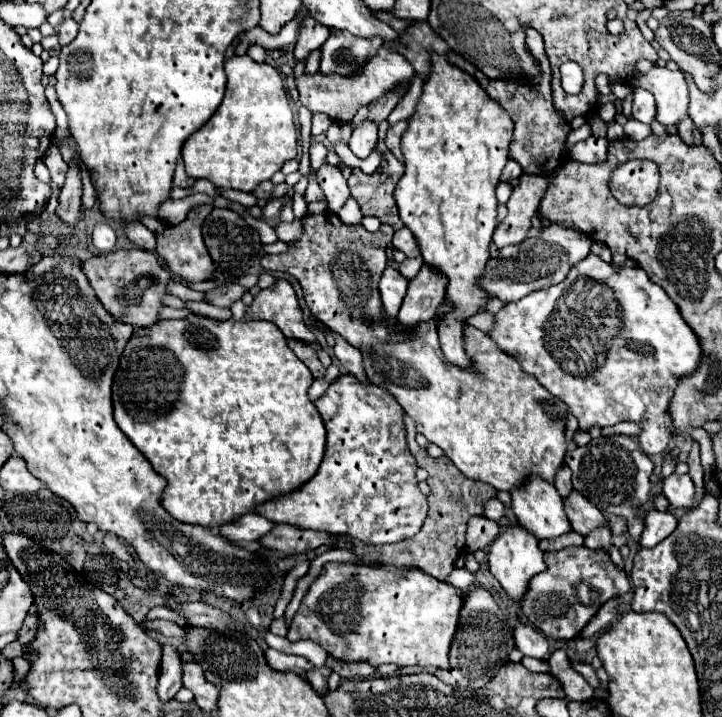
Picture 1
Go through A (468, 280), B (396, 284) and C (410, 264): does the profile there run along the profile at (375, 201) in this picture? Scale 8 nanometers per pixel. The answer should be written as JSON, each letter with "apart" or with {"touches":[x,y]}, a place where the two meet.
{"A":{"touches":[395,198]},"B":"apart","C":"apart"}

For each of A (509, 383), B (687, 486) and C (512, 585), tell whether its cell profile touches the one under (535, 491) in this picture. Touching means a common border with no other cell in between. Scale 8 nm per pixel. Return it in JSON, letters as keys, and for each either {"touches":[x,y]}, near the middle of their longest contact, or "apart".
{"A":{"touches":[528,478]},"B":"apart","C":{"touches":[528,530]}}

